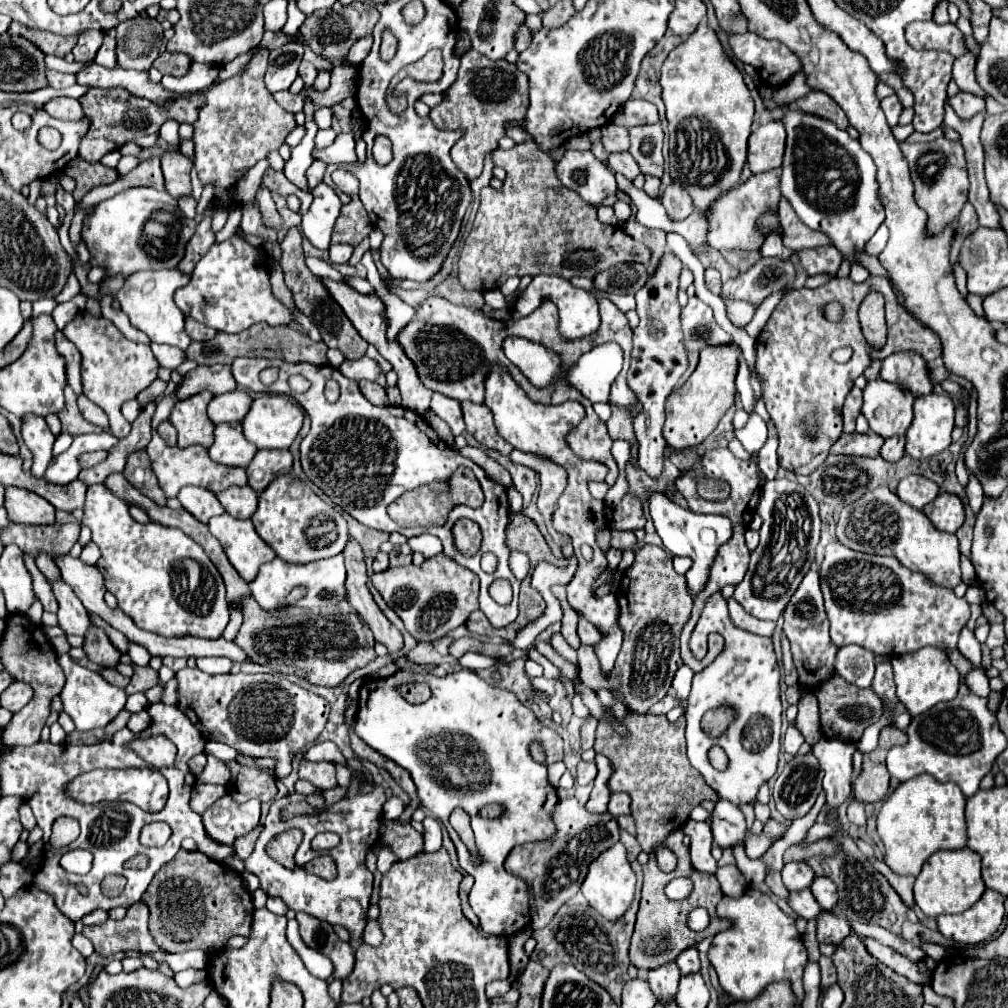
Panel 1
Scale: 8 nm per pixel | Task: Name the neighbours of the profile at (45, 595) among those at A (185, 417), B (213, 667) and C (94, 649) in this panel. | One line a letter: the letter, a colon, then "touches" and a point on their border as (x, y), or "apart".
A: apart
B: apart
C: apart

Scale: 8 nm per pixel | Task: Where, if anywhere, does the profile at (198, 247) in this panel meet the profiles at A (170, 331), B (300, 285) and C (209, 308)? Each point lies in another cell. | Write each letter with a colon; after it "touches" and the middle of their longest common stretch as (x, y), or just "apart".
A: touches (182, 272)
B: apart
C: touches (201, 258)

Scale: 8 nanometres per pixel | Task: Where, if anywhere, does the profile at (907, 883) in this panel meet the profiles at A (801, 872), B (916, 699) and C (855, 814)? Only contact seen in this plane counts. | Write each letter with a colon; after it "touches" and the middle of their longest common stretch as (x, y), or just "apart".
A: apart
B: apart
C: apart

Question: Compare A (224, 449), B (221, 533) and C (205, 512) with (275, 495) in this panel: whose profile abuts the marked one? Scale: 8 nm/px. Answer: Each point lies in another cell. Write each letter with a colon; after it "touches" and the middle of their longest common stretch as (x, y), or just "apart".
A: apart
B: touches (262, 539)
C: apart

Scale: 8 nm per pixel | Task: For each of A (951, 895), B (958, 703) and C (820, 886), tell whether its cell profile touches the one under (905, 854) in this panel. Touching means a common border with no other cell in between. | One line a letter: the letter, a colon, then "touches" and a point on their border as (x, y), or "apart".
A: touches (937, 851)
B: touches (939, 781)
C: apart

